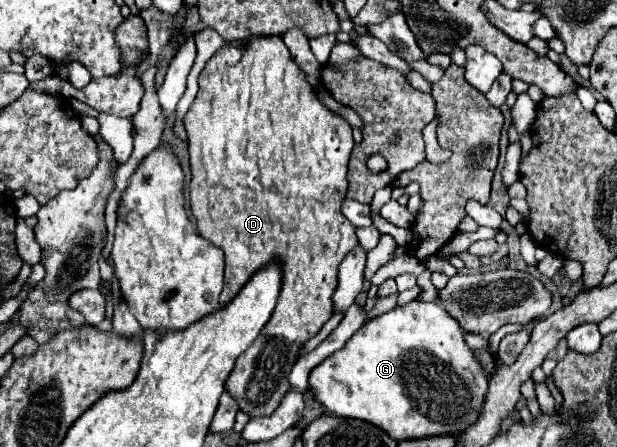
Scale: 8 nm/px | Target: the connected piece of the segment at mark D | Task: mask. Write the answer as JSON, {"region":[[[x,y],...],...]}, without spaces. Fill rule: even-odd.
{"region":[[[249,34],[241,46],[233,46],[231,42],[227,42],[223,48],[219,48],[209,58],[203,72],[199,74],[197,98],[193,100],[189,112],[185,114],[183,124],[187,130],[189,156],[191,156],[191,160],[189,160],[189,166],[191,166],[191,182],[189,182],[191,210],[197,220],[199,234],[205,236],[207,240],[211,240],[215,246],[219,246],[225,252],[225,288],[221,292],[221,306],[225,306],[231,300],[231,296],[235,296],[243,288],[243,284],[251,278],[253,272],[257,272],[261,266],[271,262],[275,256],[281,258],[281,262],[283,262],[283,288],[281,288],[275,312],[273,312],[271,320],[263,326],[263,332],[259,332],[257,340],[237,358],[237,364],[227,378],[227,390],[231,390],[231,396],[237,398],[239,410],[247,412],[253,418],[267,416],[279,406],[281,398],[289,390],[289,372],[295,364],[299,348],[309,338],[313,338],[321,330],[321,326],[333,316],[331,296],[333,296],[333,290],[337,288],[337,280],[335,280],[337,268],[339,268],[343,256],[347,256],[347,252],[351,252],[351,248],[355,248],[355,244],[359,244],[357,236],[355,236],[355,226],[351,226],[351,222],[341,214],[343,200],[347,198],[347,162],[349,162],[349,154],[355,146],[353,144],[353,128],[349,126],[349,122],[343,116],[335,114],[319,100],[315,88],[307,80],[307,74],[301,72],[299,64],[293,60],[291,50],[285,46],[281,36],[255,36],[255,34]]]}

